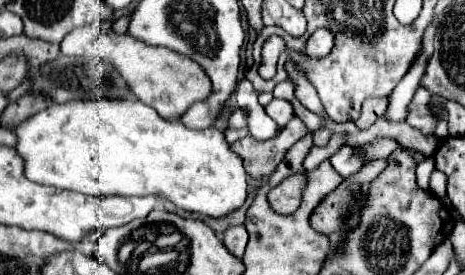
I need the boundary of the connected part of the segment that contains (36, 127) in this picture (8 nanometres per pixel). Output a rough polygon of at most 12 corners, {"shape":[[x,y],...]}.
{"shape":[[130,100],[16,130],[32,182],[222,218],[248,174],[216,128]]}

